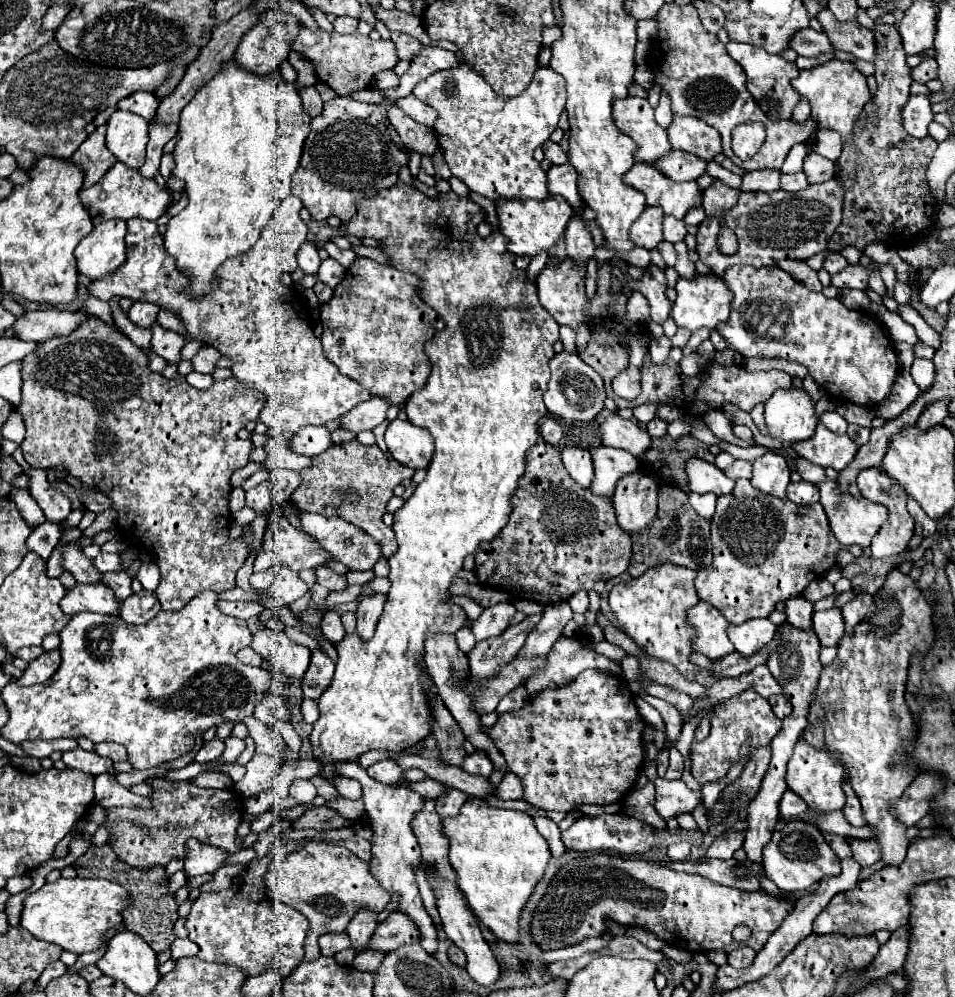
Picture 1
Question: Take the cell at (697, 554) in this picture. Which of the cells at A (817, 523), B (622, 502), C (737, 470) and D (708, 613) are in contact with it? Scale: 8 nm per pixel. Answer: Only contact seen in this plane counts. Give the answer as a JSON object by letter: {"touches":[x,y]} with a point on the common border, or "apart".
{"A":{"touches":[709,531]},"B":{"touches":[656,514]},"C":"apart","D":"apart"}

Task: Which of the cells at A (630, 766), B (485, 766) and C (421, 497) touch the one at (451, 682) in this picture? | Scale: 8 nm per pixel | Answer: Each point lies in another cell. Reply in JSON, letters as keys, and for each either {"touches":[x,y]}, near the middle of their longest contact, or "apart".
{"A":{"touches":[496,747]},"B":{"touches":[487,756]},"C":{"touches":[424,652]}}

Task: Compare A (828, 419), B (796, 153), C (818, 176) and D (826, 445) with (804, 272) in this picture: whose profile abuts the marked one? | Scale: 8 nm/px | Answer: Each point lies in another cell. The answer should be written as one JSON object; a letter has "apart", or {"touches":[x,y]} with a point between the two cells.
{"A":"apart","B":"apart","C":"apart","D":"apart"}

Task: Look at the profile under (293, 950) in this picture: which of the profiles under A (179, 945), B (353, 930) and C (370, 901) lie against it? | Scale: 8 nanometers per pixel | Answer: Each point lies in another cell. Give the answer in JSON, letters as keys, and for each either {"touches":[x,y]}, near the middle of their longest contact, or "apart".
{"A":{"touches":[194,943]},"B":"apart","C":{"touches":[279,901]}}

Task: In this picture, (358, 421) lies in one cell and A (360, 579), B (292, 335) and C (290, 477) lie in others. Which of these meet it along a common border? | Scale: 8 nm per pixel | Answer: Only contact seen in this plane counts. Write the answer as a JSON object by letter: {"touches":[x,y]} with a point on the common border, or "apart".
{"A":"apart","B":{"touches":[354,406]},"C":"apart"}

